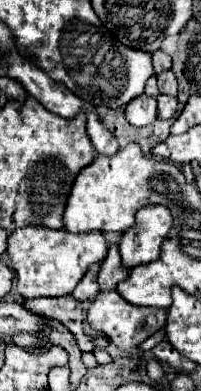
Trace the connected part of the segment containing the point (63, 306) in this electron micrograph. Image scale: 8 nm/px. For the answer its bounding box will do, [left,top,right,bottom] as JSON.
[23,295,95,352]

